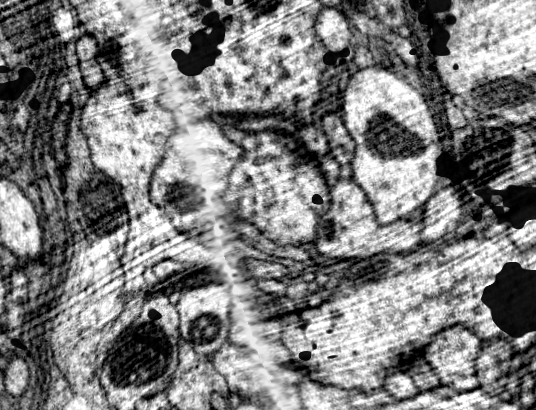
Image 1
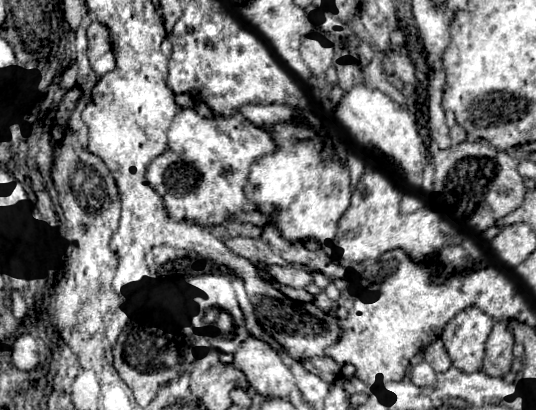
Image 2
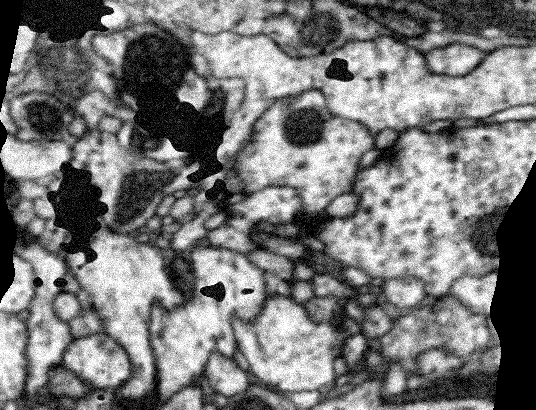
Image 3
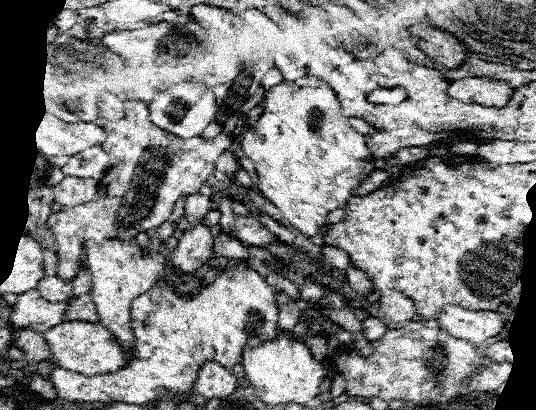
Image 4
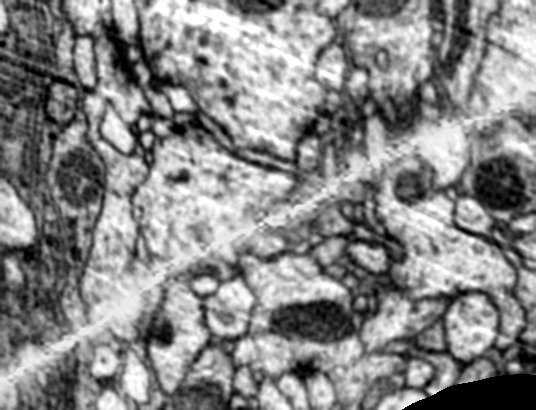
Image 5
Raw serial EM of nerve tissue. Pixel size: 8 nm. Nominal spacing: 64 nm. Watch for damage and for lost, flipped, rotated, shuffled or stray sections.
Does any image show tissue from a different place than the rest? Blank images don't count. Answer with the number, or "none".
none

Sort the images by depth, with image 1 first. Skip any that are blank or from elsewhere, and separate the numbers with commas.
1, 2, 3, 4, 5

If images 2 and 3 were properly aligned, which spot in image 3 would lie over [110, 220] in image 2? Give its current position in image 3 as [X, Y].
[284, 44]

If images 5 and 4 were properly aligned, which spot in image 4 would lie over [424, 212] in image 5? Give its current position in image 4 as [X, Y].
[228, 335]

